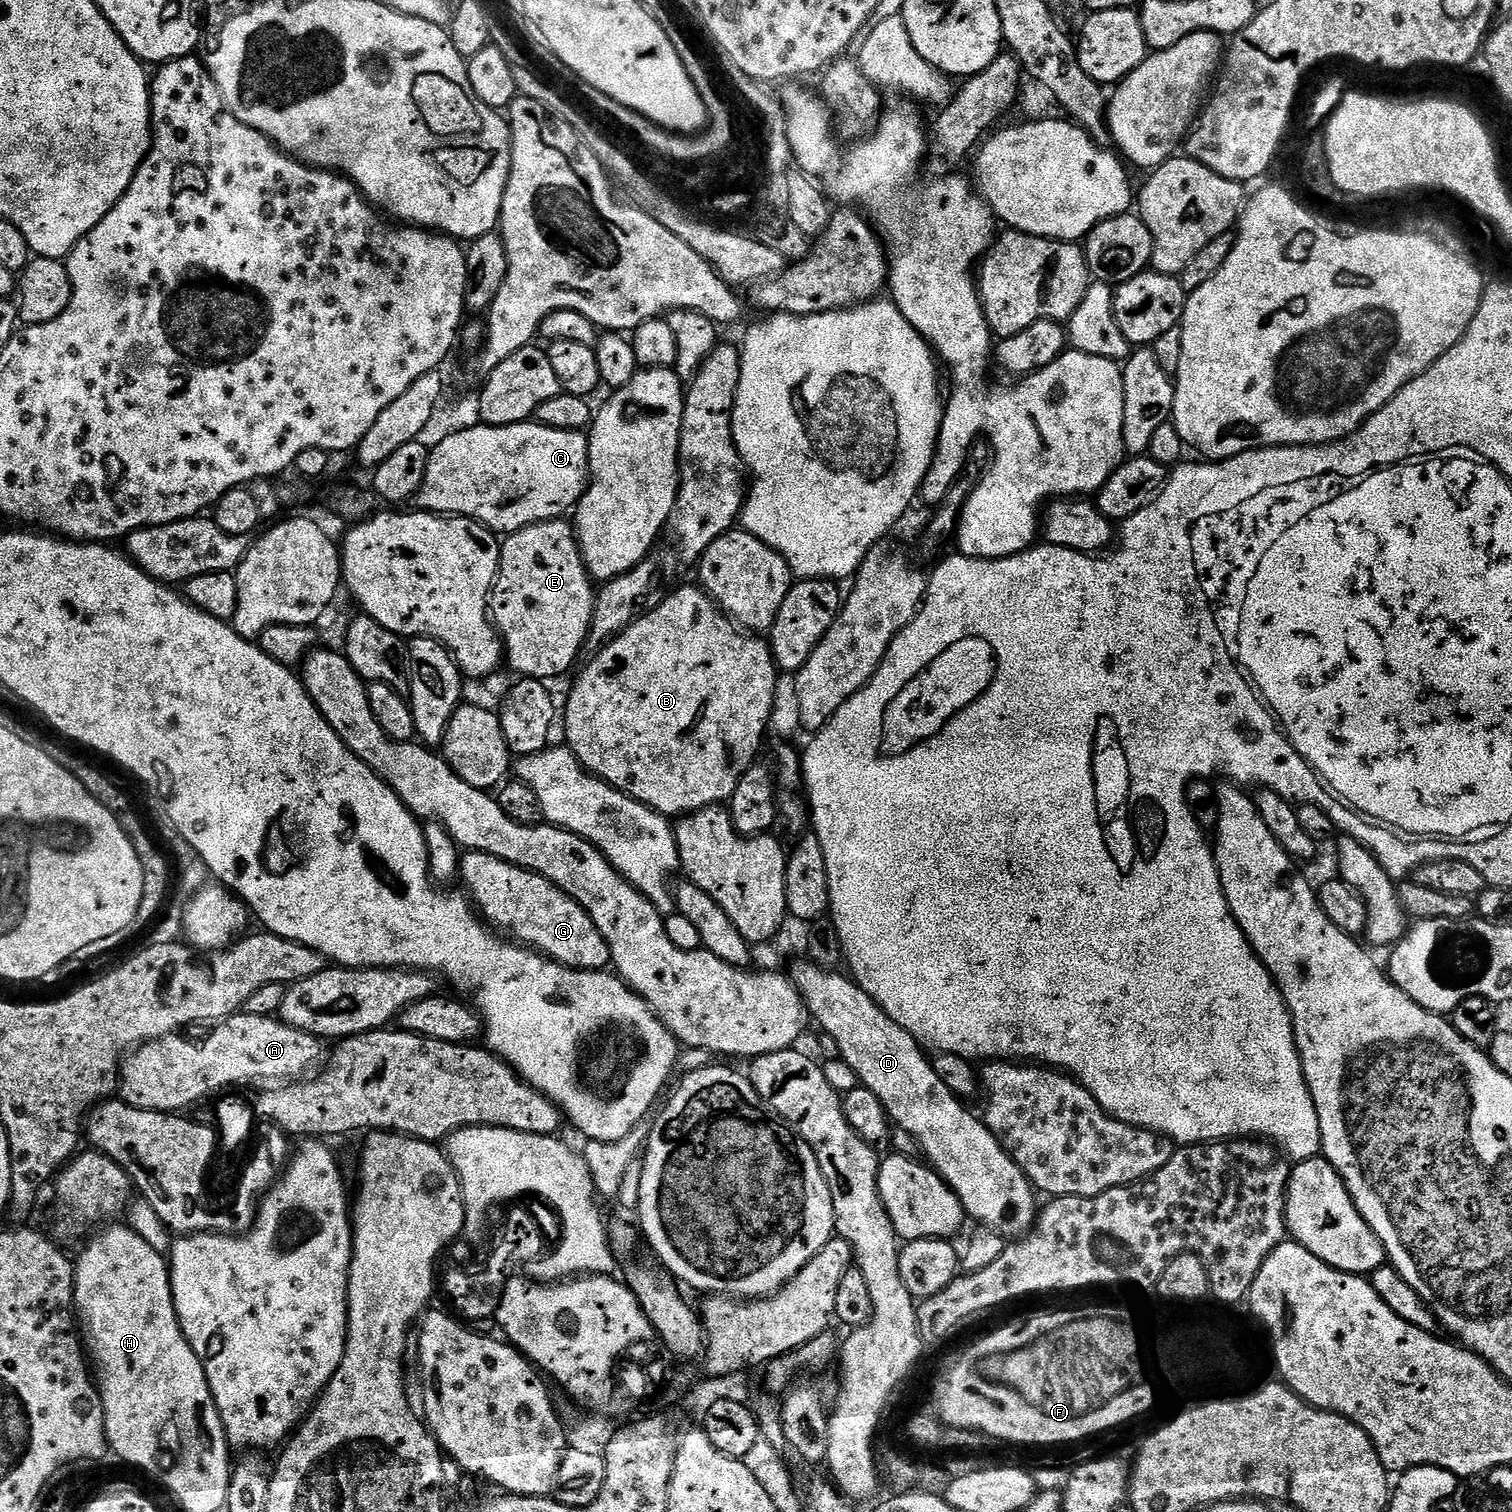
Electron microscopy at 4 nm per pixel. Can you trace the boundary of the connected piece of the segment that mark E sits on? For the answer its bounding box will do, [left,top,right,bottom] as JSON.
[488,518,596,682]

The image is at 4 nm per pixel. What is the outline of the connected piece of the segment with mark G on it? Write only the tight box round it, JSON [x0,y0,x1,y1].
[458,851,610,972]

